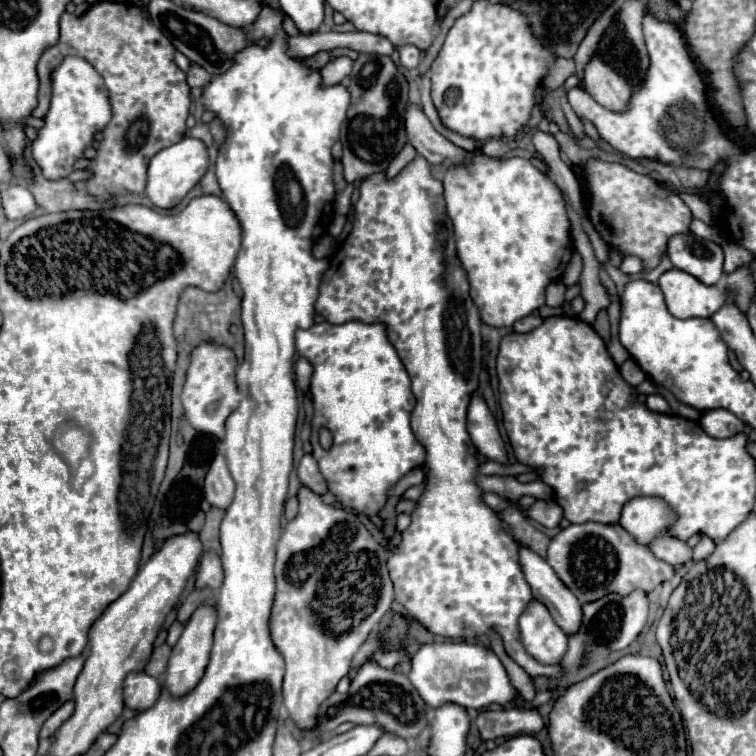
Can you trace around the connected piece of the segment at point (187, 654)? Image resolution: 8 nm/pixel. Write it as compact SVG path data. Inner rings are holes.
M201 604L189 618L189 622L183 628L183 634L179 638L179 642L175 644L175 648L171 650L171 658L167 664L167 672L165 672L165 688L173 694L173 696L183 696L187 694L191 688L195 688L195 684L201 680L207 664L209 664L209 654L213 648L213 632L215 632L215 624L217 624L217 608L209 606L209 604Z

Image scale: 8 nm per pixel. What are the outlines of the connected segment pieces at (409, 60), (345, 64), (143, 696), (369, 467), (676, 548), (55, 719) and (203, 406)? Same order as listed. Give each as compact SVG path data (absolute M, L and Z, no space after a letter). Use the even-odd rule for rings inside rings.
M401 46L397 48L399 52L399 60L405 68L417 68L419 60L421 60L421 50L417 46Z
M341 56L330 60L323 70L321 70L321 78L323 78L323 86L335 86L339 84L345 76L349 76L353 66L353 60L349 60L347 56Z
M129 672L125 678L125 706L131 710L147 710L159 698L161 684L145 672Z
M329 322L314 323L309 330L297 332L295 344L299 356L307 358L313 364L311 396L313 396L315 416L313 416L311 446L319 470L323 472L329 490L339 498L343 506L349 506L369 516L371 522L381 528L383 522L375 514L379 512L379 508L383 508L387 500L387 490L411 468L421 466L425 460L423 446L415 440L415 434L409 424L411 412L417 402L411 392L411 378L403 368L403 362L399 360L395 348L387 340L387 332L383 324L347 322L335 326ZM319 428L327 428L333 434L333 446L329 452L325 452L319 446L319 438L317 438Z
M673 536L655 540L655 544L651 544L651 552L655 552L655 556L659 556L661 560L673 566L683 566L693 562L693 548L687 546L687 542Z
M67 700L59 710L55 710L55 712L45 720L45 724L43 724L43 728L41 728L41 738L55 736L55 732L61 728L61 724L71 718L73 710L75 710L75 702L73 702L73 700Z
M199 344L193 350L181 402L185 408L185 418L191 422L195 430L213 434L219 440L225 438L225 420L239 406L239 392L235 388L235 368L237 368L237 360L229 348Z

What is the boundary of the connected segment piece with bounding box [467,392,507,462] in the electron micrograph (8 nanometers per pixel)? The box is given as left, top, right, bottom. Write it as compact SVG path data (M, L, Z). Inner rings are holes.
M479 392L473 394L471 404L469 404L467 430L469 430L473 444L485 458L495 460L495 462L505 462L505 458L507 458L505 444L499 436L499 430L497 430L491 410L489 410L487 402L479 396Z

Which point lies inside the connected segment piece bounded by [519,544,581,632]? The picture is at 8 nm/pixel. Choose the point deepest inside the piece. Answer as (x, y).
(547, 588)

